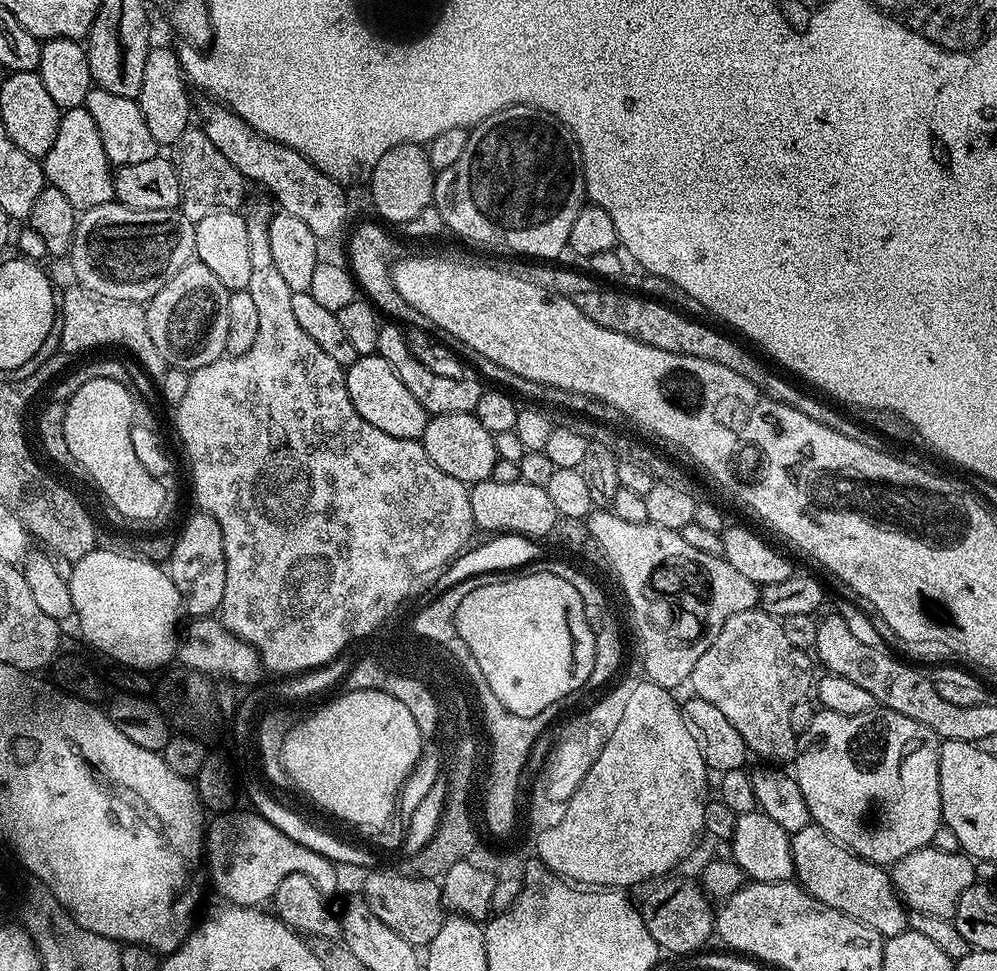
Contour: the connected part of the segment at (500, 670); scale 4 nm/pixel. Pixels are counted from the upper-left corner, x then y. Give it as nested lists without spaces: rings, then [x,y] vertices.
[[[538,573],[520,580],[512,580],[512,584],[496,584],[496,588],[480,588],[480,592],[472,592],[464,604],[460,604],[460,632],[464,632],[464,640],[472,644],[472,652],[476,652],[476,660],[480,660],[480,668],[484,668],[484,676],[488,676],[492,688],[496,688],[498,696],[495,698],[506,706],[514,714],[525,718],[546,710],[551,704],[559,705],[571,692],[576,692],[580,687],[587,685],[591,678],[591,667],[594,666],[596,633],[594,624],[587,620],[584,613],[584,604],[578,591],[574,590],[569,582],[563,578],[555,577],[554,574]]]

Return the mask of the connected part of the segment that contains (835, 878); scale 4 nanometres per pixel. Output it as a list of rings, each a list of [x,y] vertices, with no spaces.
[[[809,823],[802,830],[791,833],[791,838],[795,879],[800,887],[806,889],[815,900],[870,926],[877,934],[885,938],[909,931],[909,909],[905,908],[904,903],[900,901],[900,895],[892,885],[891,875],[881,865],[872,864],[869,860],[864,860],[861,856],[851,852],[838,843],[833,836],[826,834],[826,830],[822,830],[822,826],[814,823]]]

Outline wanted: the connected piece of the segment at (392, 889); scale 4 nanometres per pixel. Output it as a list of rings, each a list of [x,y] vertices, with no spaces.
[[[372,870],[367,873],[364,880],[364,892],[362,899],[394,930],[394,934],[402,934],[406,942],[417,946],[426,946],[442,930],[446,919],[444,900],[440,896],[440,884],[435,879],[404,877],[398,870],[392,872],[380,872]]]

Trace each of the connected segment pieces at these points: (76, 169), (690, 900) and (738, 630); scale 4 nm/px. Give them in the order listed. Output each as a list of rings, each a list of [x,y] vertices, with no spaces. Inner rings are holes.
[[[69,108],[61,115],[54,146],[43,156],[42,167],[47,183],[62,190],[70,206],[77,210],[113,203],[114,168],[108,163],[106,150],[102,150],[102,134],[98,134],[98,126],[94,126],[94,118],[90,118],[87,108]]]
[[[665,879],[660,888],[642,904],[643,921],[650,936],[661,951],[672,954],[690,954],[700,949],[714,934],[715,917],[709,899],[695,880]],[[710,905],[710,908],[708,906]]]
[[[759,607],[747,608],[742,614],[726,618],[726,626],[722,626],[722,630],[718,630],[718,638],[710,642],[710,650],[706,650],[706,654],[702,654],[694,665],[690,688],[695,695],[710,702],[710,706],[718,706],[718,710],[722,710],[730,726],[742,734],[742,742],[746,742],[753,757],[761,756],[764,759],[761,761],[784,766],[787,760],[789,763],[796,759],[798,732],[792,729],[792,711],[799,706],[800,699],[814,688],[811,659],[813,657],[809,653],[798,650],[798,646],[786,639],[777,617],[760,611]]]

